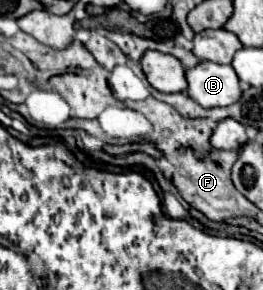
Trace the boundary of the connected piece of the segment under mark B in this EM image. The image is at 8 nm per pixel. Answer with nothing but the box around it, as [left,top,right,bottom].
[185,62,241,108]

